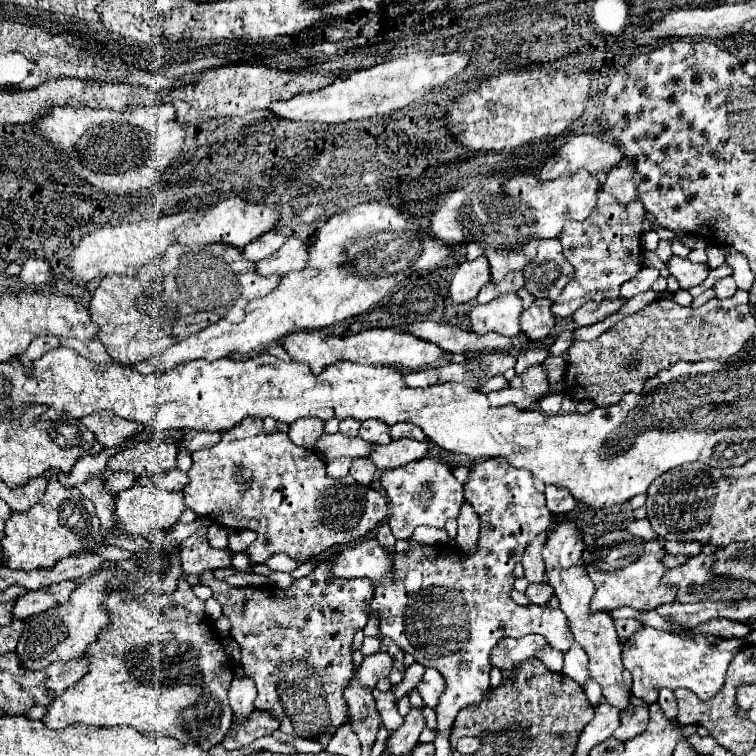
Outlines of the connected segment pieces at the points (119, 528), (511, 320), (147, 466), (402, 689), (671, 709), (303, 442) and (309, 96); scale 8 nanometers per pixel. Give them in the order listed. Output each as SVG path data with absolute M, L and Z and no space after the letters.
M138 483L122 493L116 495L114 501L114 515L116 515L116 523L112 525L112 535L132 535L132 537L148 537L156 531L164 531L168 527L172 527L178 517L182 515L182 511L186 509L186 503L182 499L182 493L168 493L158 489L152 483Z
M515 293L501 294L490 303L477 304L470 309L472 331L484 335L488 331L516 337L520 333L520 313L524 311Z
M174 439L138 443L112 455L108 459L106 471L134 473L136 477L152 477L160 471L176 469L176 455L178 455L178 447Z
M414 663L414 665L410 665L408 669L406 669L406 673L404 673L404 679L398 683L398 687L396 687L396 701L406 693L406 691L412 691L414 687L416 687L416 683L420 681L420 677L424 675L424 667L420 665L420 663Z
M662 689L660 691L658 703L662 705L660 709L664 711L664 715L670 717L670 721L676 721L676 697L674 697L674 693L670 689Z
M300 419L300 421L294 421L290 425L288 437L292 439L292 443L296 443L300 447L314 449L314 445L320 439L322 433L324 433L324 421L320 421L320 419Z
M416 53L416 55L408 55L408 57L400 57L370 69L362 69L362 71L354 71L344 79L336 79L334 83L326 85L324 89L318 91L310 91L310 93L300 93L288 101L274 101L268 107L268 113L274 113L282 119L296 119L296 121L310 121L310 123L350 123L350 121L360 121L360 119L370 119L370 117L386 115L386 113L394 113L396 110L410 105L410 101L416 101L424 97L426 93L431 93L434 88L442 86L444 83L455 77L468 65L468 55L462 53L444 53L444 55L436 55L436 53Z

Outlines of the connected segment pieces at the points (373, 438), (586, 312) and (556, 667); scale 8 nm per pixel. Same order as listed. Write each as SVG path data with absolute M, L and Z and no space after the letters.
M364 421L360 427L360 437L368 443L390 443L390 427L382 421Z
M616 297L616 301L588 301L572 315L574 327L594 325L598 321L604 321L604 317L618 313L624 303L626 303L624 297Z
M544 647L538 651L538 659L552 671L552 673L560 673L562 671L562 653L552 649L552 647Z

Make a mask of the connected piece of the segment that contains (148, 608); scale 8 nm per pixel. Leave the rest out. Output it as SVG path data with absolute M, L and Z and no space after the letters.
M186 577L178 579L172 593L134 595L132 591L112 591L104 601L110 625L100 631L98 641L92 643L84 657L88 659L88 673L78 683L68 687L58 699L48 705L42 723L48 729L64 729L72 723L84 725L130 725L148 737L176 737L178 741L196 741L202 749L222 743L224 733L232 723L232 709L228 705L228 689L234 679L230 659L220 643L210 619L204 613L204 601L194 595Z

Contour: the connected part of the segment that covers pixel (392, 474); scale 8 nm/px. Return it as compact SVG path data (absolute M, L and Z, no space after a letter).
M432 459L410 461L408 465L396 469L384 469L380 483L390 497L388 525L396 539L410 539L410 533L418 525L442 529L448 519L458 517L458 511L464 503L462 485L454 479L450 467L446 463L438 463Z

